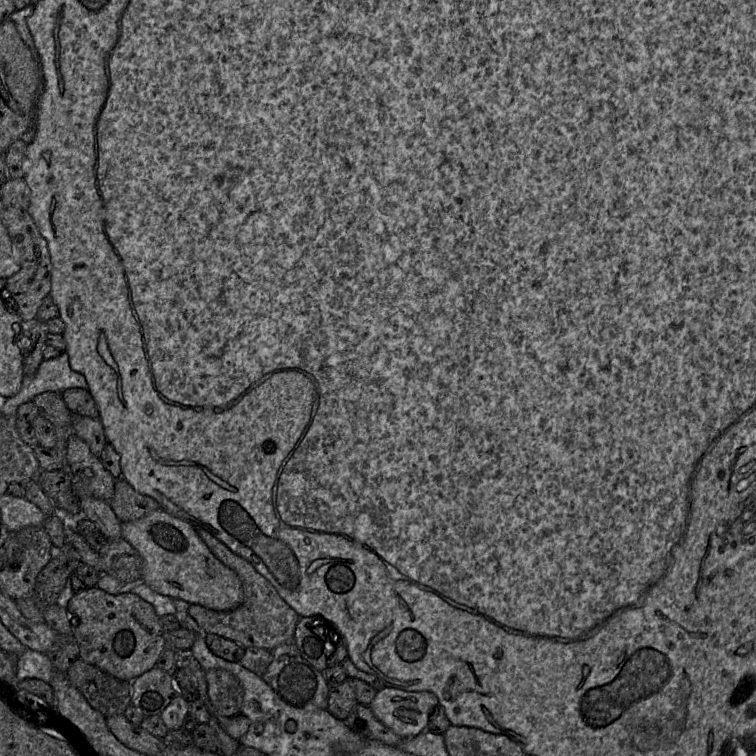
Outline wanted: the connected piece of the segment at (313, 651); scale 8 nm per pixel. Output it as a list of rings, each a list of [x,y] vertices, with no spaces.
[[[321,616],[300,617],[295,628],[294,642],[304,660],[319,671],[340,663],[348,656],[347,645],[339,635],[339,640],[329,637],[330,624]]]

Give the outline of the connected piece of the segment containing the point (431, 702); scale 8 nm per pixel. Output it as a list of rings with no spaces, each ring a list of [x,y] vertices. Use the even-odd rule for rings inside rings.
[[[383,686],[369,707],[382,724],[406,739],[427,729],[430,716],[438,705],[438,698],[432,692],[408,692]]]

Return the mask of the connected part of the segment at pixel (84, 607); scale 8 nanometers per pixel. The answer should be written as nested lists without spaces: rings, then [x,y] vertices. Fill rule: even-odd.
[[[87,587],[72,596],[67,610],[70,613],[72,634],[79,646],[80,658],[120,680],[132,682],[156,667],[158,658],[166,649],[166,631],[153,605],[132,592],[112,595],[98,587]]]

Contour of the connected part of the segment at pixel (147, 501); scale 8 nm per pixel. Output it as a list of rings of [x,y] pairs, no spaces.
[[[121,477],[115,481],[114,494],[109,504],[121,522],[136,520],[161,509],[154,498],[137,492]]]

